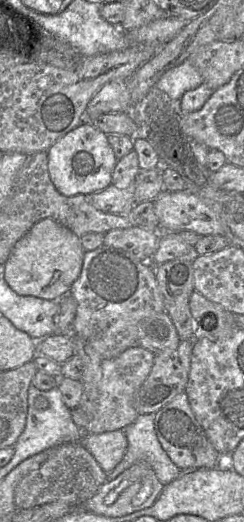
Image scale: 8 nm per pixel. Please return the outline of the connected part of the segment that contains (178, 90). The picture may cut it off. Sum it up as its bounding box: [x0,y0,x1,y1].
[155,60,203,100]

